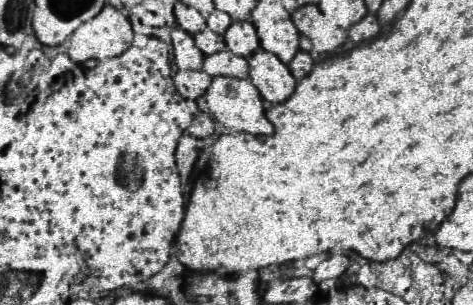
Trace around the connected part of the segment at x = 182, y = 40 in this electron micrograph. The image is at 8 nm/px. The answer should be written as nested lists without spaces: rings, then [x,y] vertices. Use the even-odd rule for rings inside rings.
[[[175,27],[171,31],[171,41],[173,41],[173,55],[175,55],[175,65],[179,69],[199,69],[203,63],[201,51],[197,51],[197,45],[193,43],[193,37]]]

